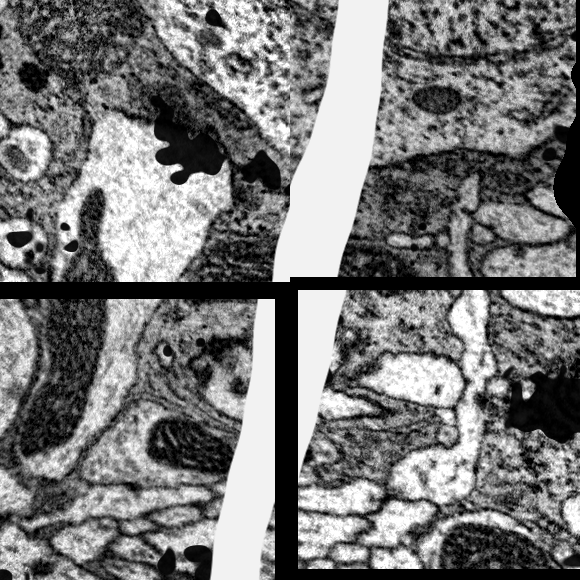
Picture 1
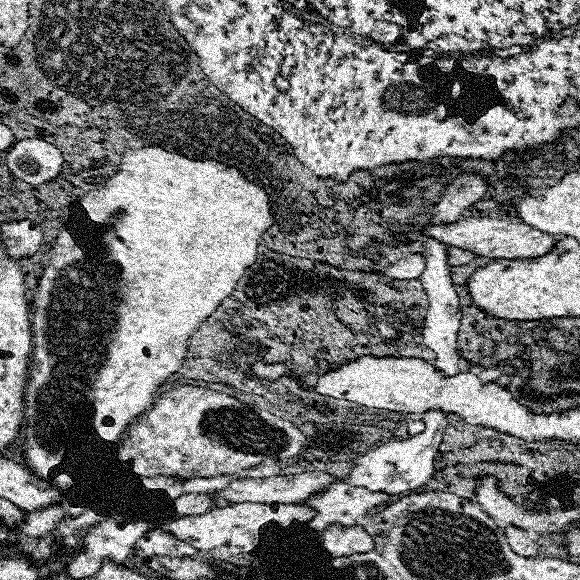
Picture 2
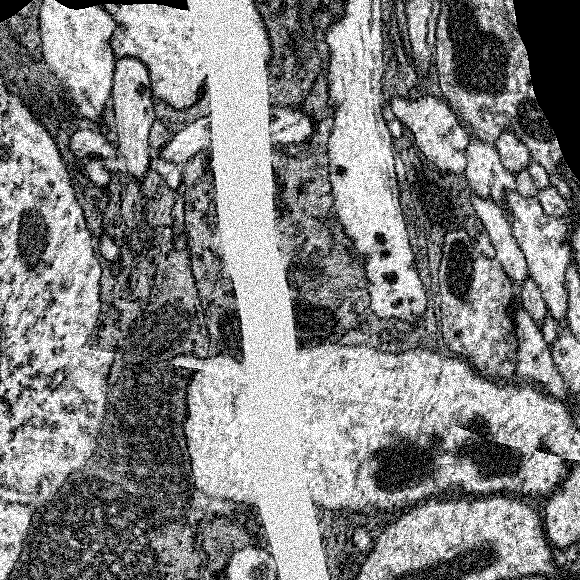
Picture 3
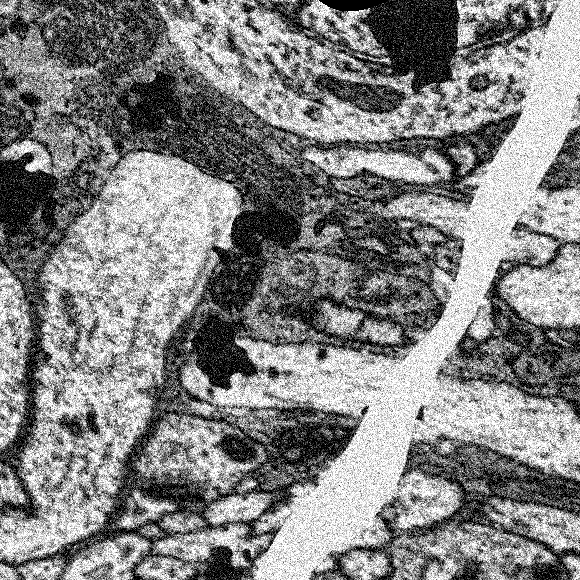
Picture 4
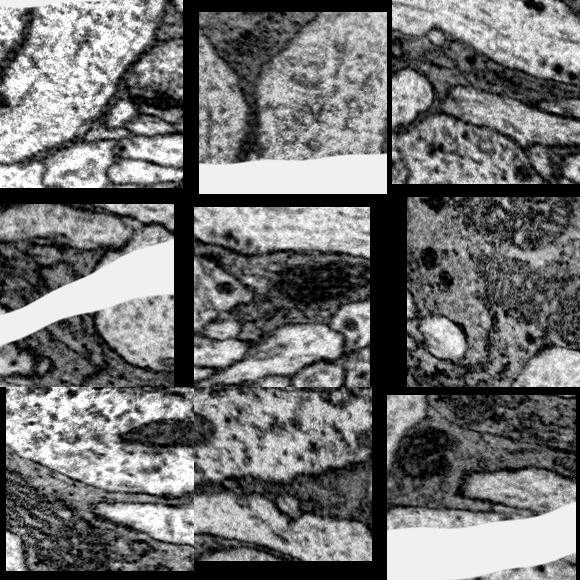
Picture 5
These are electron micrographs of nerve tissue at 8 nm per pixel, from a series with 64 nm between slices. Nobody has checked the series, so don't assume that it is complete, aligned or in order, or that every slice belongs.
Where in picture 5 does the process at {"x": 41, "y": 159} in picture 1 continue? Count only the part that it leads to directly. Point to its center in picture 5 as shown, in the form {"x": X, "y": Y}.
{"x": 445, "y": 340}

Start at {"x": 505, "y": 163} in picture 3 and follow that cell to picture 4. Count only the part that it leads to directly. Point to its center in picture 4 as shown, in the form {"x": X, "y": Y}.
{"x": 360, "y": 565}

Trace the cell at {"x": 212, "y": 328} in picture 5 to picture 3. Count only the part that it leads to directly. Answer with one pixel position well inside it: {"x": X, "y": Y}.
{"x": 486, "y": 245}

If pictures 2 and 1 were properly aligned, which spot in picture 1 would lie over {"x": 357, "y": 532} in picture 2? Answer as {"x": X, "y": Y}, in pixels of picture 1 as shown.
{"x": 397, "y": 549}

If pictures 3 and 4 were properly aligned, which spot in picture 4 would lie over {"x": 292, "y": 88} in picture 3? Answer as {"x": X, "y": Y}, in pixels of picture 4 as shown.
{"x": 509, "y": 356}

